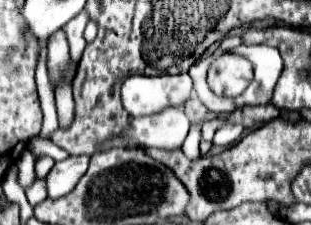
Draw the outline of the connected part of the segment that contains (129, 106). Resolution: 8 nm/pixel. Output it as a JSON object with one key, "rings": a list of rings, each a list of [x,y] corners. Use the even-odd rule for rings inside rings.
{"rings":[[[131,75],[121,87],[121,101],[131,117],[157,113],[169,105],[183,105],[193,89],[191,77],[183,75]]]}

